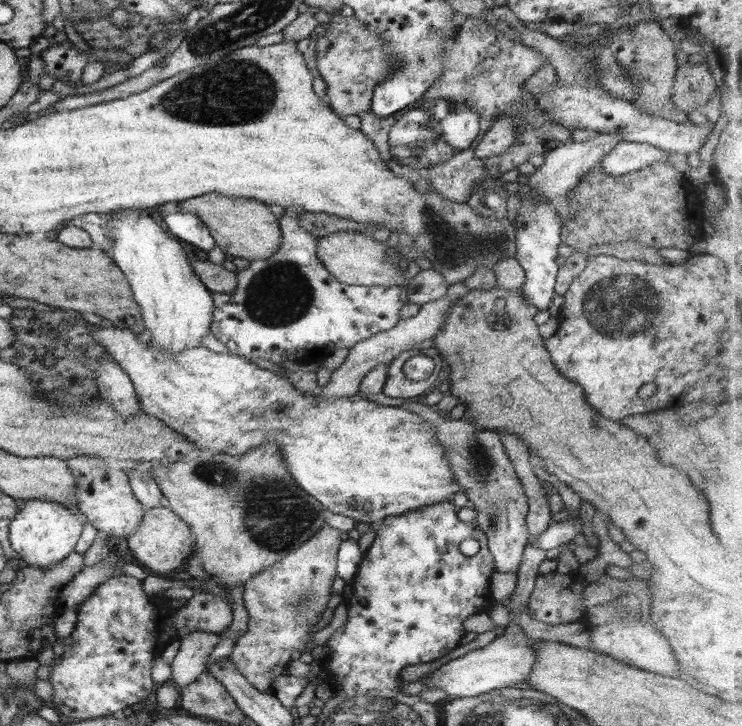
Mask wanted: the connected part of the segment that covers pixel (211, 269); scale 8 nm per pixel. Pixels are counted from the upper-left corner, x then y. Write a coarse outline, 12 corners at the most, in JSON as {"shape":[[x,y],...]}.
{"shape":[[189,260],[214,293],[233,293],[238,276],[222,264]]}

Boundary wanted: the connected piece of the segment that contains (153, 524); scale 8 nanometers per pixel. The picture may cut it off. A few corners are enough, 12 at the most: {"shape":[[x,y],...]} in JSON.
{"shape":[[168,506],[147,508],[127,542],[164,576],[194,552],[191,529]]}

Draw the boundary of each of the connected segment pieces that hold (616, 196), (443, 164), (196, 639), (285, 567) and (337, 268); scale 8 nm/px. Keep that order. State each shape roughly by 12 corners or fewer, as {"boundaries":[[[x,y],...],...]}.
{"boundaries":[[[666,160],[622,176],[599,165],[567,193],[574,252],[632,240],[688,251],[710,240],[703,194]],[[468,18],[427,97],[389,134],[356,115],[396,177],[466,202],[526,144],[474,150],[515,114],[538,50]],[[192,632],[180,641],[171,682],[188,686],[206,673],[218,633]],[[325,525],[243,584],[229,656],[256,690],[322,619],[340,534]],[[318,237],[317,256],[348,286],[406,286],[386,242]]]}

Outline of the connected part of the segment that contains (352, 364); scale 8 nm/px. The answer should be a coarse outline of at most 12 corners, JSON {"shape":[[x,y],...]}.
{"shape":[[452,284],[416,316],[352,345],[315,392],[356,395],[362,377],[434,338],[448,309],[470,290]]}

